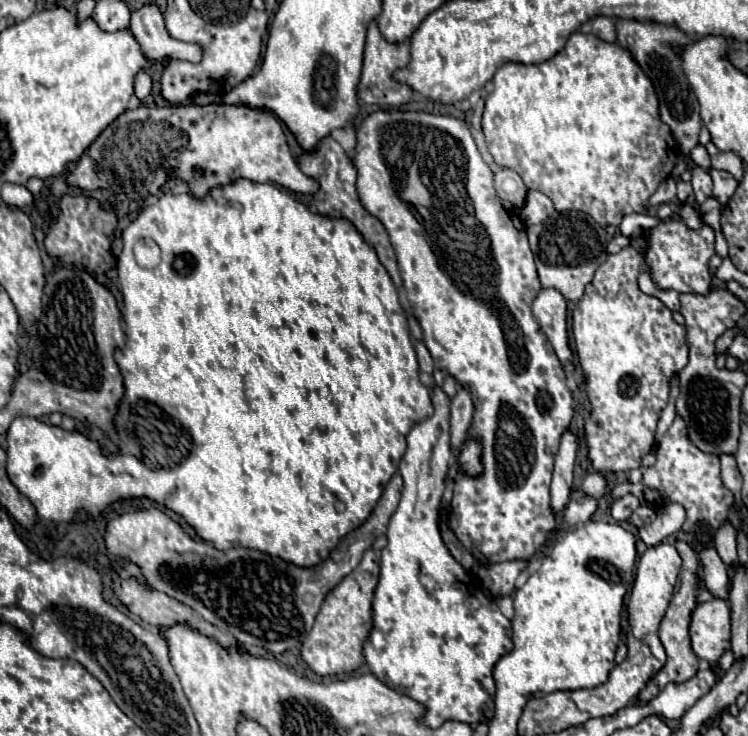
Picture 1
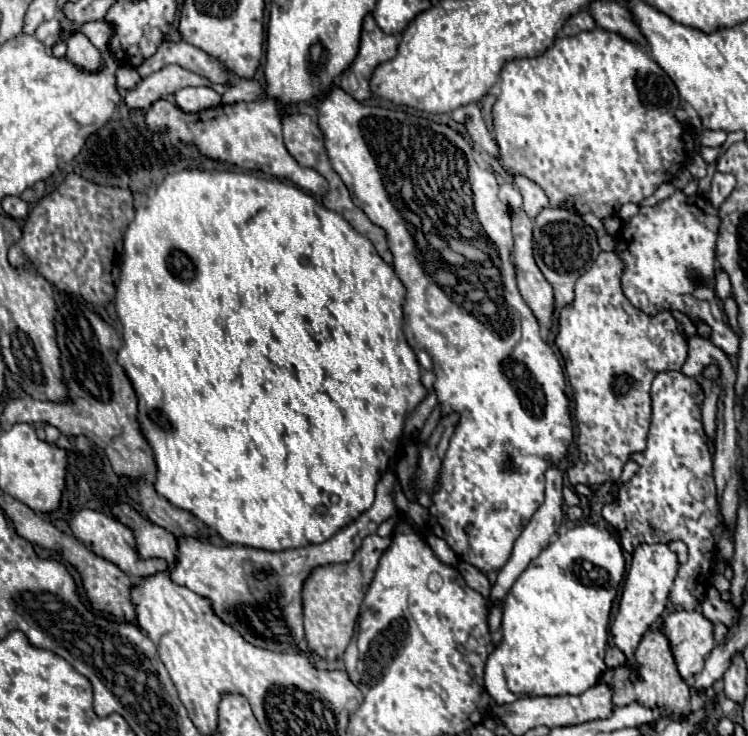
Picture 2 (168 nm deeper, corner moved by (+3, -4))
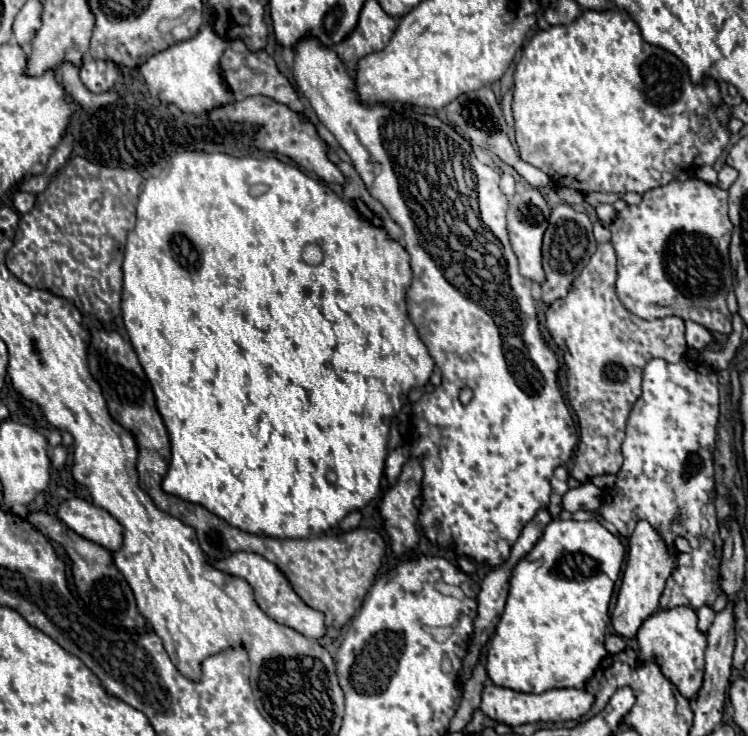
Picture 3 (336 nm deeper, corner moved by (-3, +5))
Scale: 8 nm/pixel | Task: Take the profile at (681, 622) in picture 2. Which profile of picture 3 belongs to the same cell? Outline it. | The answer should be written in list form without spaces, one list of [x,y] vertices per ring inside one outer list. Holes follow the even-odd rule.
[[[676,606],[672,610],[658,610],[644,620],[636,634],[638,642],[638,664],[656,662],[660,672],[678,688],[678,692],[692,700],[702,688],[704,680],[704,652],[706,652],[706,634],[698,630],[698,616],[688,606]]]

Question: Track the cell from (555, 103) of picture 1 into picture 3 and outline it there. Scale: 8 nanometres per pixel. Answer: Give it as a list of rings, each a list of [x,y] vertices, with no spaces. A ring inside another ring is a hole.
[[[606,8],[606,10],[582,10],[582,14],[572,22],[572,24],[558,24],[558,26],[548,26],[540,28],[524,46],[520,62],[514,72],[514,120],[516,120],[516,142],[520,148],[520,158],[542,172],[546,172],[558,186],[574,188],[578,192],[636,192],[644,194],[652,188],[666,186],[672,182],[680,172],[696,166],[714,166],[716,158],[722,154],[724,146],[730,140],[730,106],[722,102],[722,94],[718,88],[718,82],[710,76],[704,78],[702,84],[694,84],[690,80],[688,68],[672,54],[666,52],[658,46],[648,44],[642,34],[638,24],[630,18],[626,10],[618,8]]]

